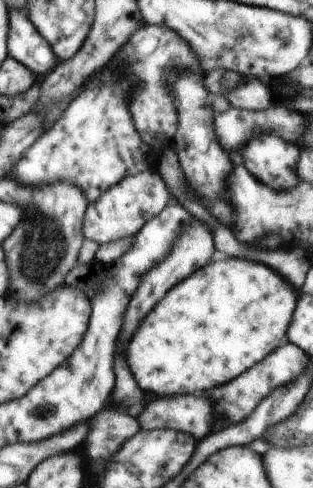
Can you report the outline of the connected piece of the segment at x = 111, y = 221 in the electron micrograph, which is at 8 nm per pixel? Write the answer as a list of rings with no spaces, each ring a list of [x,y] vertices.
[[[155,169],[143,170],[133,176],[125,176],[121,182],[105,190],[95,202],[89,203],[83,219],[85,239],[99,245],[123,238],[132,238],[171,202],[169,189]]]

